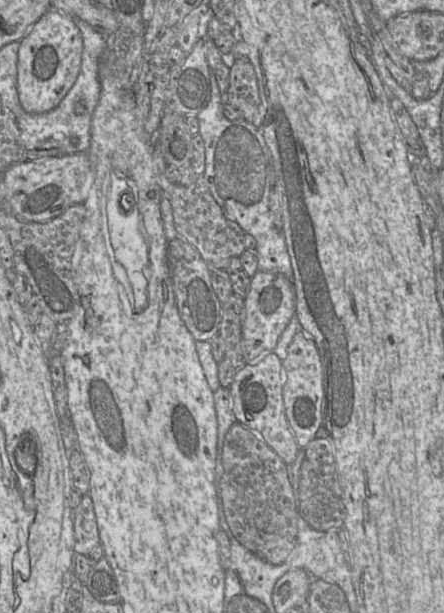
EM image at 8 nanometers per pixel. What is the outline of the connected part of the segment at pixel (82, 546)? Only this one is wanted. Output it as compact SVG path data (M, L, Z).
M82 495L81 502L73 512L74 552L89 555L100 543L94 505L89 495Z

